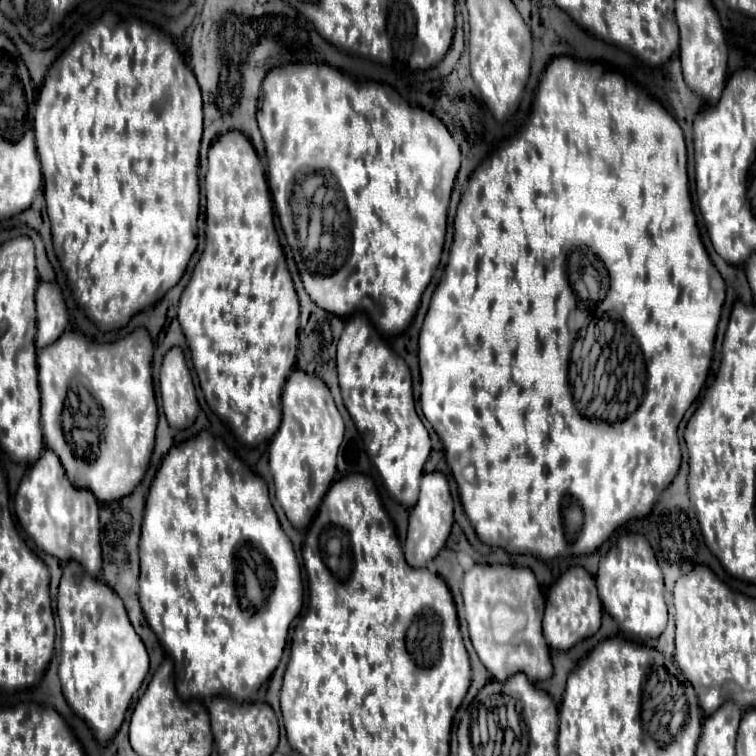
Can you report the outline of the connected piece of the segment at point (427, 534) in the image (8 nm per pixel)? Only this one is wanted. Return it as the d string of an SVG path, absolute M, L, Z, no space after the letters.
M425 473L421 479L421 493L417 505L409 511L409 531L407 531L407 541L405 541L405 559L413 567L425 567L431 563L441 547L445 545L449 533L453 527L453 499L449 493L449 485L443 473Z

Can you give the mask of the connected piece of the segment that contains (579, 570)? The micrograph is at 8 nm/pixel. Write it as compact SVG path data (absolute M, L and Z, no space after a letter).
M571 567L565 575L561 575L555 585L549 589L547 605L543 619L543 635L551 649L567 651L575 643L593 637L601 627L601 601L597 597L595 579L583 567Z

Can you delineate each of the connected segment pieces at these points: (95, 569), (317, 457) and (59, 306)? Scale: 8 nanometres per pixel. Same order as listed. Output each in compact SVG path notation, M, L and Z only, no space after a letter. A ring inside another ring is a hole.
M47 449L23 477L15 495L15 515L41 551L59 561L77 561L91 577L99 577L99 503L93 493L69 485L63 465L51 449Z
M301 369L289 375L281 403L283 421L269 447L269 467L275 481L275 497L289 523L297 531L305 531L333 483L337 449L343 441L345 427L327 385Z
M39 283L37 287L37 337L39 349L51 345L67 329L67 309L57 283Z

